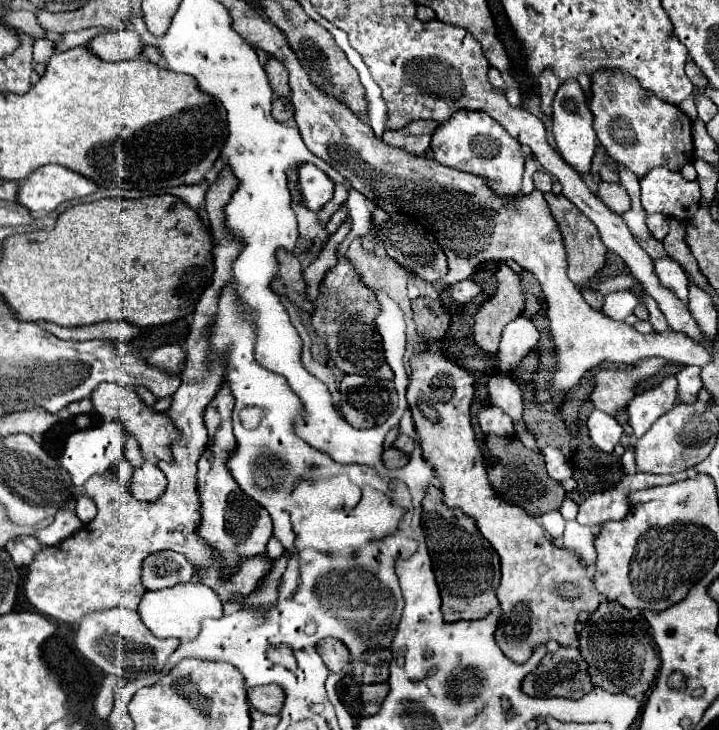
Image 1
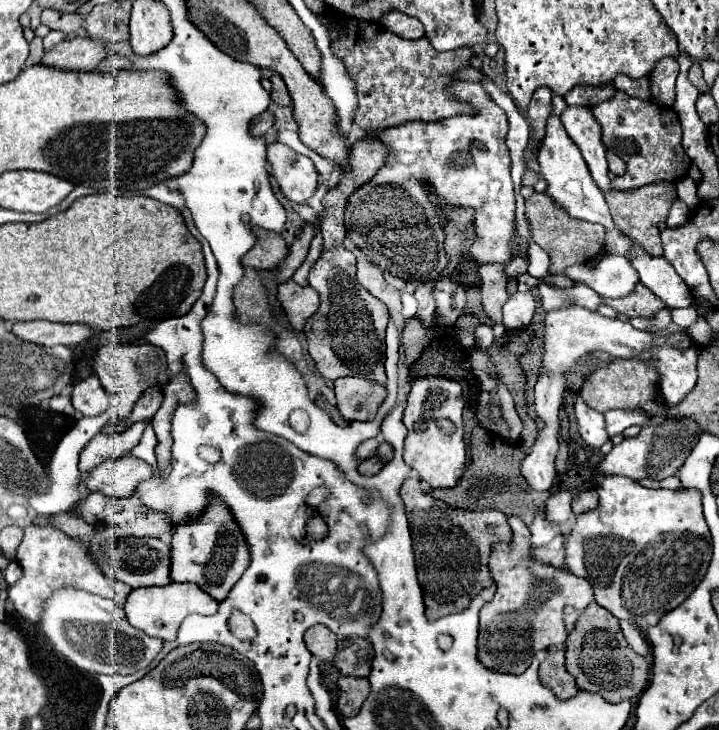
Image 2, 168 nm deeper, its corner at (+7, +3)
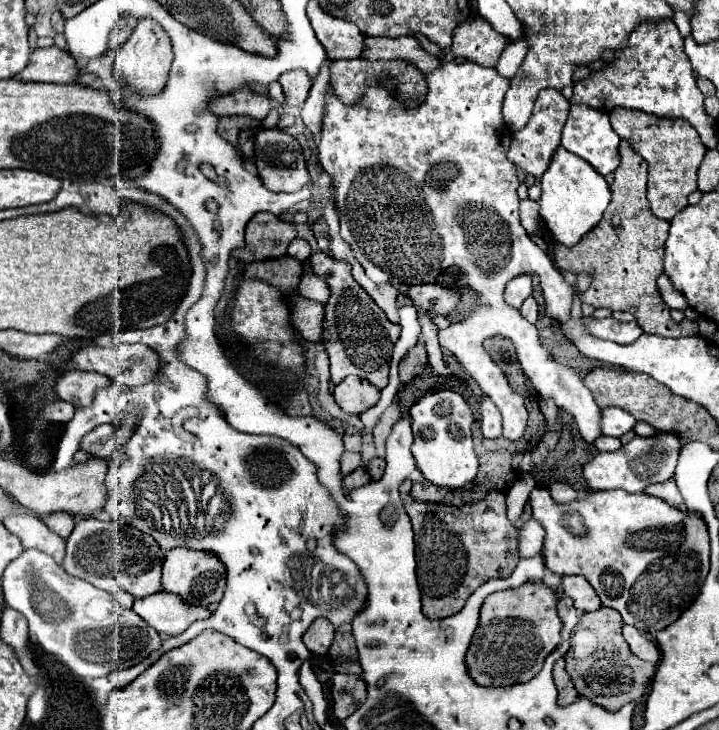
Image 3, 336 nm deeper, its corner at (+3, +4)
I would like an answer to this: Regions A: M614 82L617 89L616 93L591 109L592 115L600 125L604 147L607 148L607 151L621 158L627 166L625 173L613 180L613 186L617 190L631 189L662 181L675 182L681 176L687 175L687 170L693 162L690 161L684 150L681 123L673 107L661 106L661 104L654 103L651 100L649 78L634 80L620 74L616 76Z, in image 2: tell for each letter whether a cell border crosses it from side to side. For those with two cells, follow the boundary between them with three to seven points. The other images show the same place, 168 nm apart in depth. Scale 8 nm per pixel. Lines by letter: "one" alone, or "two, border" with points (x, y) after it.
A: two, border (617, 90), (621, 89), (633, 97), (650, 99)

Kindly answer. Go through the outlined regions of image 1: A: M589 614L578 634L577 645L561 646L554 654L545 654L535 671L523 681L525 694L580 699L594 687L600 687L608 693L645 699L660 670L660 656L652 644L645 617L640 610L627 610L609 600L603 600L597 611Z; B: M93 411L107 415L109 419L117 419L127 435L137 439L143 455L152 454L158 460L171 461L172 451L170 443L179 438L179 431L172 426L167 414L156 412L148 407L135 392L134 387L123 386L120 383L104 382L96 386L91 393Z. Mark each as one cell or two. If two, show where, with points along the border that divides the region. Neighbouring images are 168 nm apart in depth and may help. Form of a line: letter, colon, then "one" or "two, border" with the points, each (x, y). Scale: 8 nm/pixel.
A: two, border (577, 645), (580, 656), (587, 665), (586, 671), (590, 682), (594, 686)
B: one

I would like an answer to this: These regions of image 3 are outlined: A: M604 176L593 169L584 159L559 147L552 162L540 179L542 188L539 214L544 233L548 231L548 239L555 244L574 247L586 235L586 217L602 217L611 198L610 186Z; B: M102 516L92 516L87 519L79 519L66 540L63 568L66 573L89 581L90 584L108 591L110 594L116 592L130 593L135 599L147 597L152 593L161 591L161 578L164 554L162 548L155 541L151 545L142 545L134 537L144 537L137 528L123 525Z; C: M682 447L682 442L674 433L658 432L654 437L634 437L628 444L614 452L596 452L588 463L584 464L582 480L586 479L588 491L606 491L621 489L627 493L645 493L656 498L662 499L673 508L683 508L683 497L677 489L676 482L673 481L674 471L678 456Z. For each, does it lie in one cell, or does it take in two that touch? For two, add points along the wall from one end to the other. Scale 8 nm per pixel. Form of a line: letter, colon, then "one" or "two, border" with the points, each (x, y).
A: one
B: one
C: two, border (672, 478), (649, 484), (643, 492)

